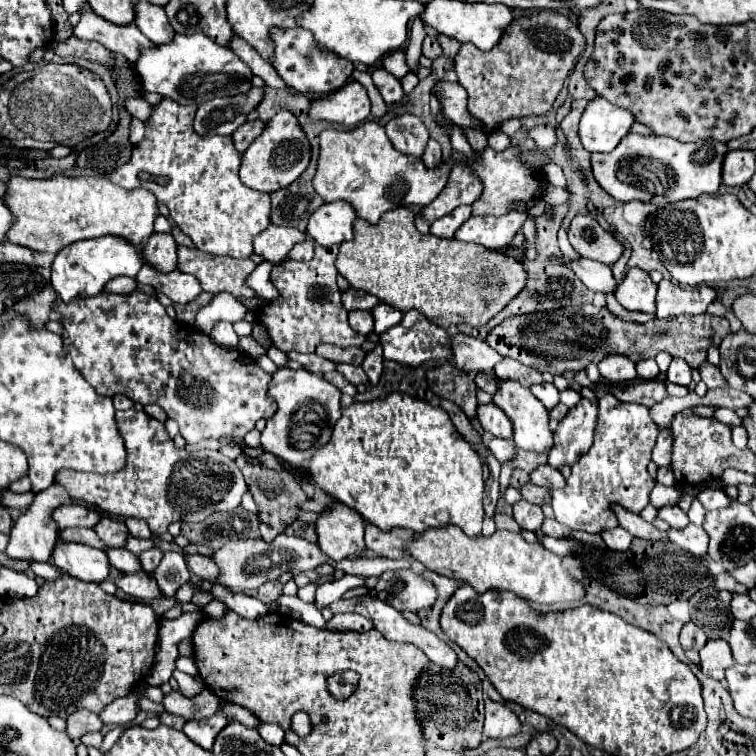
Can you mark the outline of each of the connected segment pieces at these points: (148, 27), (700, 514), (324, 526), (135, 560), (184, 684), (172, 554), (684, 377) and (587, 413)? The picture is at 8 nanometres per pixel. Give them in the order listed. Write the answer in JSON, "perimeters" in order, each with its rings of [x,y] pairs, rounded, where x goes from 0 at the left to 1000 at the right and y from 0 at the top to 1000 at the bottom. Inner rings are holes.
{"perimeters":[[[[197,1],[179,4],[179,28],[176,30],[202,57],[224,57],[231,46],[229,36],[218,20],[218,12],[210,7],[202,7]]],[[[922,657],[917,660],[917,665],[914,665],[914,673],[909,676],[909,681],[911,681],[911,689],[914,689],[914,692],[919,692],[919,694],[927,694],[927,692],[930,692],[933,673],[930,673],[930,668],[925,665],[925,660],[922,660]]],[[[440,663],[417,689],[419,721],[440,742],[475,734],[483,726],[480,700],[483,687],[459,668]]],[[[139,726],[139,731],[142,731],[142,737],[144,737],[144,745],[149,747],[149,750],[155,750],[157,755],[165,755],[165,758],[181,758],[181,755],[187,755],[187,747],[184,747],[184,737],[181,734],[176,734],[176,731],[171,731],[168,726]]],[[[229,888],[229,898],[234,898],[234,903],[237,903],[237,914],[242,917],[242,919],[247,919],[247,922],[258,922],[261,917],[266,917],[266,911],[269,909],[263,909],[263,903],[253,896],[253,893],[247,893],[247,890],[239,890],[239,888]]],[[[221,729],[202,763],[210,774],[242,774],[250,769],[250,755],[245,747],[245,737],[237,729]]],[[[893,472],[882,488],[882,504],[885,507],[898,507],[898,509],[911,509],[914,507],[914,488],[906,475]]],[[[769,525],[769,530],[753,541],[753,546],[739,557],[734,570],[734,589],[726,599],[726,615],[742,620],[745,615],[758,615],[782,589],[790,565],[790,533]]]]}

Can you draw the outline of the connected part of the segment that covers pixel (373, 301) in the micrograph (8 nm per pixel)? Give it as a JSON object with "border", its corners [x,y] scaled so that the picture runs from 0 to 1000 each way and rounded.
{"border":[[[467,380],[451,385],[451,398],[459,411],[467,411],[467,409],[485,409],[488,411],[501,401],[501,396],[496,390],[488,390],[488,388],[467,382]]]}

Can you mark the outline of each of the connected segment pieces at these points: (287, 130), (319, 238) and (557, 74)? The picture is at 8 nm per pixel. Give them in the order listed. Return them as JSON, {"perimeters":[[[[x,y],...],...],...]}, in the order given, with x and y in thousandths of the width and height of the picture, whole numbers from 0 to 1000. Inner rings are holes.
{"perimeters":[[[[374,144],[353,163],[348,179],[340,181],[332,189],[332,194],[321,202],[316,234],[327,247],[332,247],[337,253],[361,255],[361,253],[374,250],[377,245],[385,245],[388,239],[393,239],[393,234],[398,234],[398,229],[409,221],[409,213],[411,213],[409,184],[403,179],[403,173],[398,171],[390,149],[385,149],[382,144]]],[[[459,266],[427,269],[411,287],[406,298],[406,311],[427,327],[448,324],[467,316],[467,295],[472,282]]],[[[705,15],[700,22],[681,25],[679,33],[673,33],[673,38],[668,41],[660,60],[647,70],[634,67],[623,57],[610,60],[602,75],[602,97],[620,126],[620,149],[636,157],[647,171],[655,171],[663,160],[676,155],[718,152],[742,120],[745,107],[761,91],[769,70],[774,67],[774,60],[774,46],[763,36],[763,30],[739,20],[737,15]]]]}

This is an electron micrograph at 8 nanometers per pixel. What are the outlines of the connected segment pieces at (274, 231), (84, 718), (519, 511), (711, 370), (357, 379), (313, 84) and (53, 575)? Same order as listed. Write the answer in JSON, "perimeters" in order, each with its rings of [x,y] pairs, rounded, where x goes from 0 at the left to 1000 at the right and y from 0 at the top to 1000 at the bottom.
{"perimeters":[[[[356,298],[351,306],[345,306],[337,319],[337,335],[351,340],[358,348],[369,348],[372,343],[380,340],[380,335],[385,332],[385,327],[390,321],[403,319],[403,308],[393,306],[388,300],[372,300],[372,298]]],[[[102,938],[102,943],[94,943],[89,948],[89,972],[94,978],[104,978],[107,972],[118,967],[134,967],[136,956],[126,943],[118,943],[112,938]]],[[[689,660],[679,668],[679,684],[689,700],[700,700],[700,702],[710,702],[721,687],[716,671],[710,671],[694,660]]],[[[933,478],[933,483],[927,483],[927,485],[925,485],[925,496],[927,496],[927,501],[933,504],[933,509],[935,509],[938,515],[959,512],[959,501],[954,499],[951,488],[948,488],[946,483],[940,483],[938,478]]],[[[446,483],[446,491],[464,507],[464,509],[478,509],[478,507],[485,507],[485,496],[478,485],[472,483]]],[[[390,36],[390,38],[358,38],[358,54],[364,60],[364,70],[358,75],[358,83],[369,102],[377,107],[380,115],[385,115],[393,123],[411,123],[411,126],[433,126],[446,120],[451,112],[456,112],[464,104],[467,83],[462,78],[446,75],[443,70],[425,70],[419,60],[414,60],[414,44]]],[[[41,745],[41,753],[49,763],[57,763],[57,766],[75,766],[81,763],[81,755],[75,750],[70,750],[67,745]]]]}

